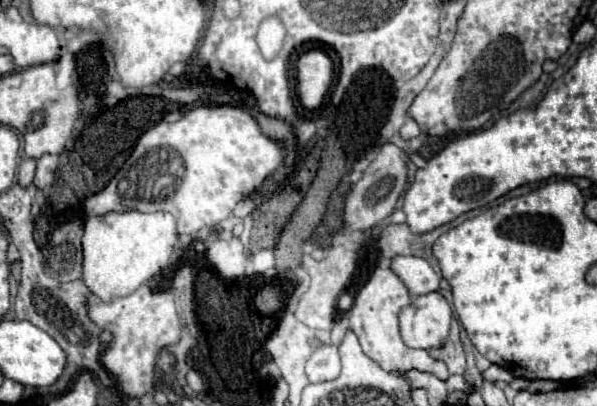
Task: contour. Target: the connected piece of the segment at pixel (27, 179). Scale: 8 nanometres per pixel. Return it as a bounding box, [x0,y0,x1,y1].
[17,159,35,185]

